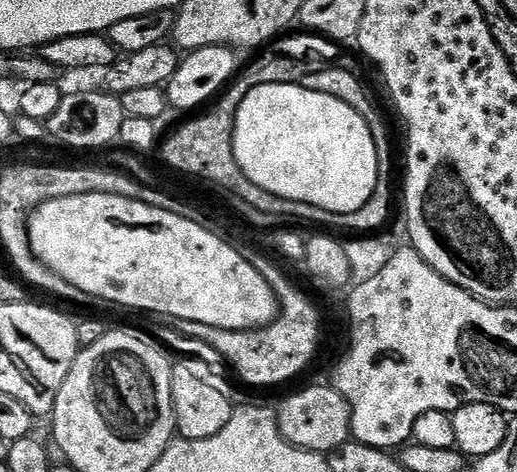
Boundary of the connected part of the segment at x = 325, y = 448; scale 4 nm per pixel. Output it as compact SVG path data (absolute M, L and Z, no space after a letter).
M332 385L309 386L306 390L297 390L290 398L282 400L281 407L276 407L275 413L285 441L301 450L311 450L325 456L350 441L351 408Z

